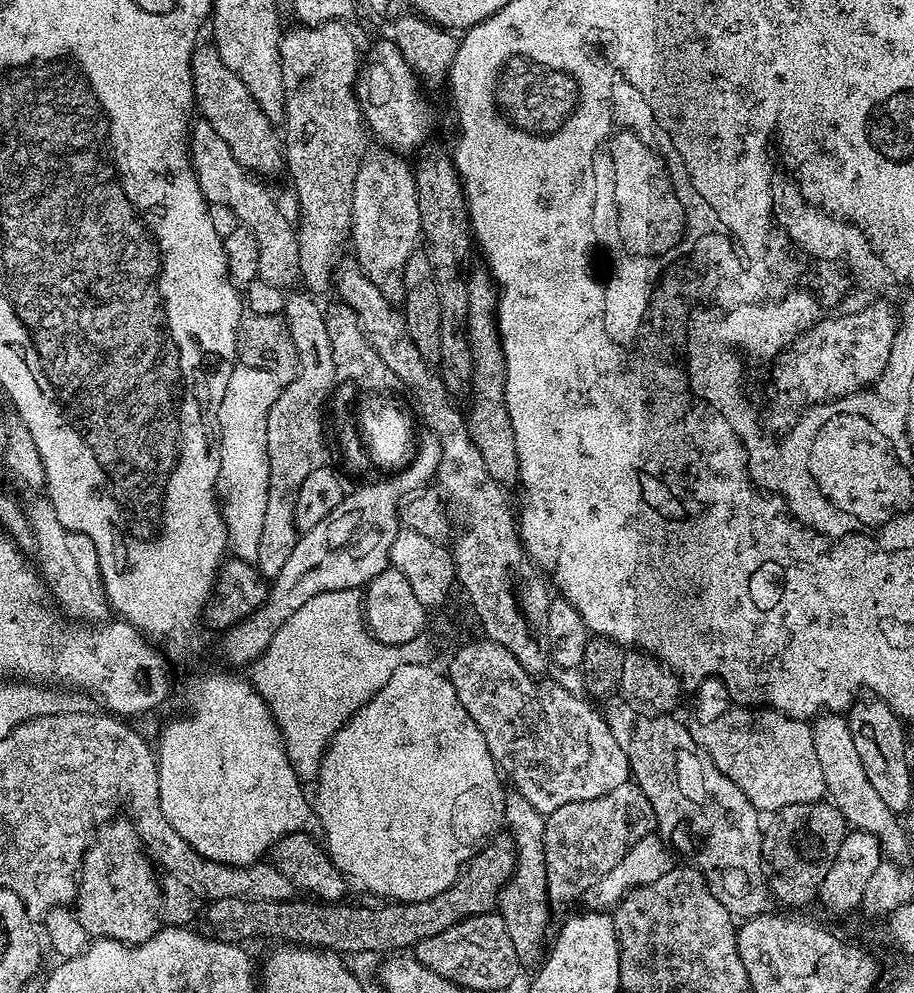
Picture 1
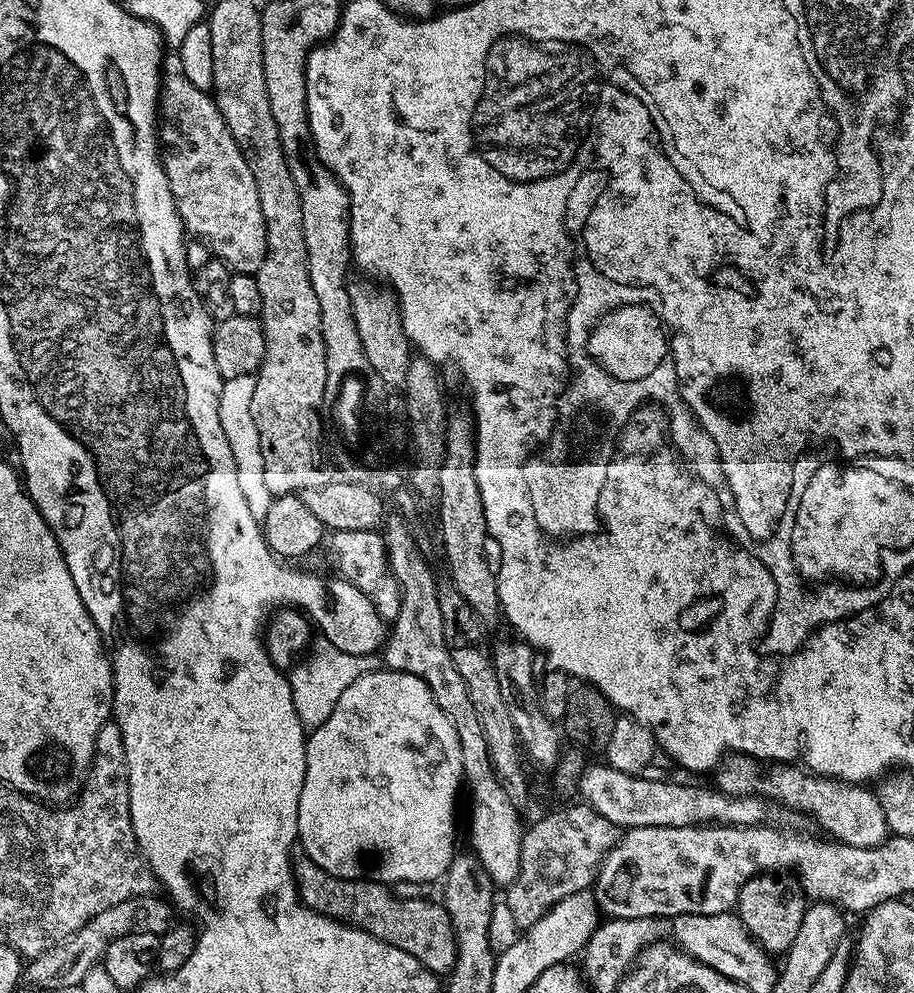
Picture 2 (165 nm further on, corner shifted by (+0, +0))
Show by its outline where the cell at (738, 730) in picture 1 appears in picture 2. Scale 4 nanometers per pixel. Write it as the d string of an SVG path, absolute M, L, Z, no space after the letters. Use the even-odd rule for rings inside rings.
M733 755L715 769L715 787L730 796L759 796L788 808L797 808L813 816L831 837L841 844L855 848L873 848L889 839L886 814L882 814L882 802L871 787L848 784L845 780L833 780L830 776L817 776L796 764L777 763L769 772L760 772L761 765L751 756Z

